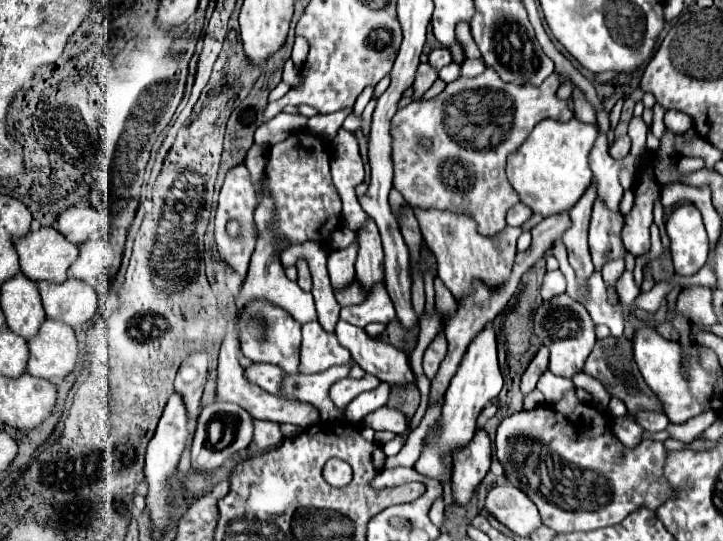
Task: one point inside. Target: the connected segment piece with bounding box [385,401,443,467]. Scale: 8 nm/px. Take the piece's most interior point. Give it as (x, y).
(409, 454)

